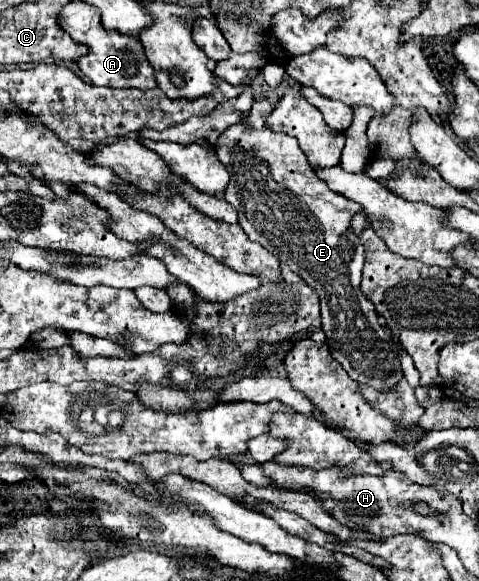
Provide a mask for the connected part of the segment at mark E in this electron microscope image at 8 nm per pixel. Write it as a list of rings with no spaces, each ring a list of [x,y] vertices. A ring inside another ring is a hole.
[[[277,101],[255,103],[249,123],[245,125],[237,123],[217,139],[215,145],[217,157],[231,173],[231,183],[223,199],[227,199],[237,209],[239,225],[243,227],[243,231],[251,241],[257,241],[263,247],[267,247],[269,253],[273,253],[291,271],[299,273],[305,279],[305,283],[309,283],[319,293],[321,329],[327,337],[331,355],[341,363],[341,367],[349,373],[349,377],[357,383],[371,385],[373,389],[395,389],[395,385],[403,379],[397,345],[393,341],[393,335],[383,325],[379,325],[375,307],[371,305],[371,301],[367,301],[367,297],[363,297],[359,287],[365,255],[359,237],[355,237],[351,231],[351,217],[363,207],[339,193],[333,193],[327,187],[327,183],[317,179],[295,139],[281,133],[273,133],[265,125],[275,105]]]

